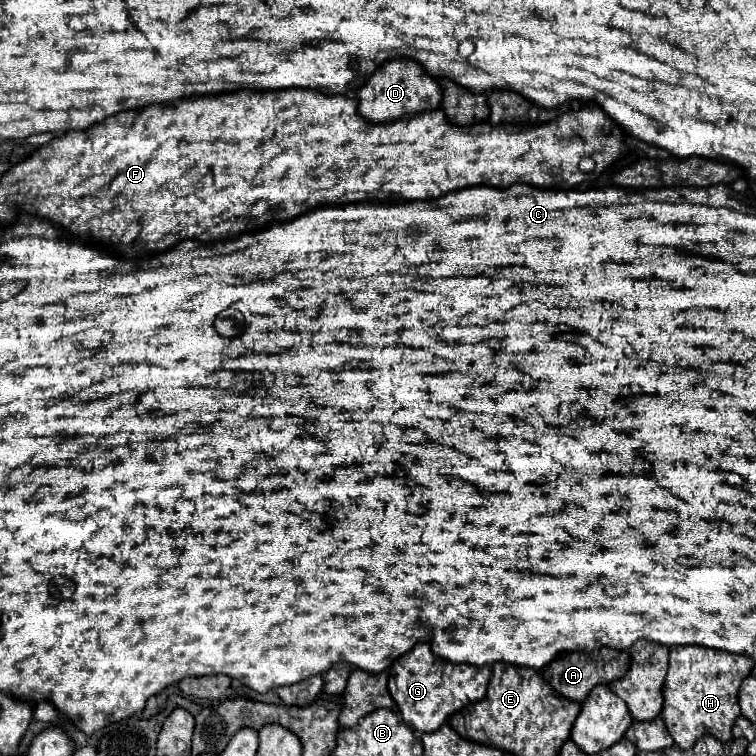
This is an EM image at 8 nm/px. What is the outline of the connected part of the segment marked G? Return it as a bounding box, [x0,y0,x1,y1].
[388,643,492,733]

